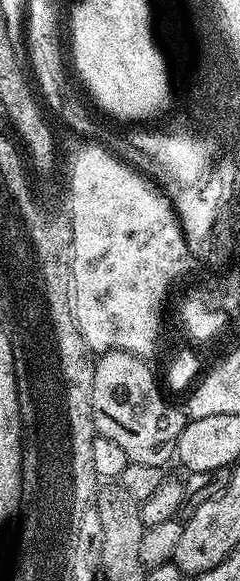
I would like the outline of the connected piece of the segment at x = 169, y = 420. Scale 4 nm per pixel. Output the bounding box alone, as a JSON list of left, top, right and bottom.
[92,350,187,468]

